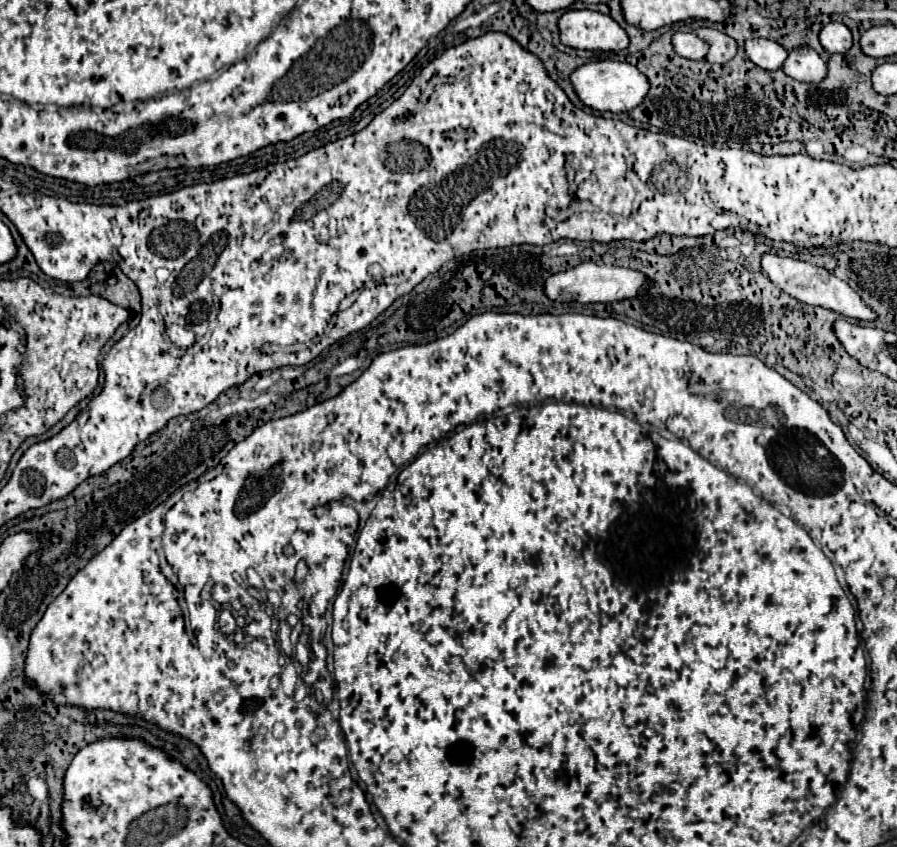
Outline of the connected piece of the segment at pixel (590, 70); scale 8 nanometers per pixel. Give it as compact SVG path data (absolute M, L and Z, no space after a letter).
M598 60L598 62L584 64L578 70L574 70L570 80L580 100L598 112L614 112L614 114L628 112L638 104L642 104L646 92L650 90L650 82L636 66L626 62L616 62L616 60Z

